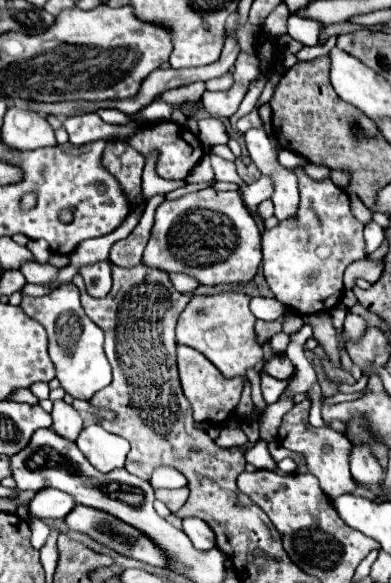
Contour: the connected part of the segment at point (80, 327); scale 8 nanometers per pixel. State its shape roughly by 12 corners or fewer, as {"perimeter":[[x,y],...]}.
{"perimeter":[[65,284],[21,308],[43,324],[61,388],[89,400],[111,382],[103,332]]}

